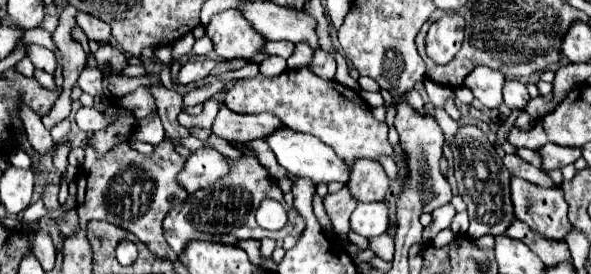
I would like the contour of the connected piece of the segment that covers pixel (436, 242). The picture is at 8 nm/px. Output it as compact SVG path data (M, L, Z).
M446 228L437 234L436 238L432 241L432 245L436 248L442 248L450 244L452 240L454 241L454 238L456 238L456 235L450 228Z

